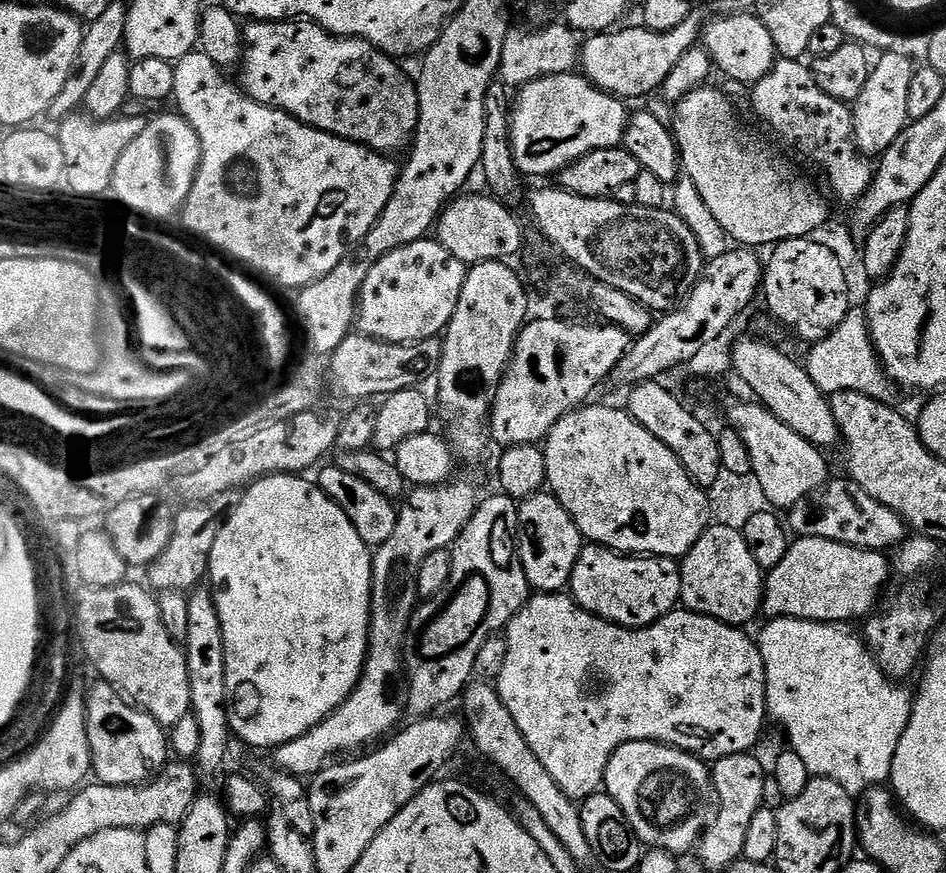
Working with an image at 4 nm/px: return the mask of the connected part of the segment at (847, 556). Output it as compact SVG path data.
M801 536L793 539L786 558L767 573L763 615L817 620L823 624L863 621L877 611L881 603L880 591L888 580L888 572L890 576L890 560L886 557L884 552L869 552L866 548L846 546L826 538Z

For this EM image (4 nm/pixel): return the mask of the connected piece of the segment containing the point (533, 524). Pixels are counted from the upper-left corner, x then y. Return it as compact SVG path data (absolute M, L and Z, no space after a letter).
M548 490L533 492L519 501L516 542L529 589L540 594L563 593L571 585L578 554L586 546L584 536L574 518L570 518L566 506Z

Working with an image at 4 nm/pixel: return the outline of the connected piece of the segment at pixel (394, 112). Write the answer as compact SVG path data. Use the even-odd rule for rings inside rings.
M254 20L245 23L242 28L244 34L244 54L238 65L240 72L239 87L244 89L254 102L265 104L271 108L280 108L286 114L290 114L296 120L303 124L309 124L312 128L317 128L323 132L329 132L335 136L341 136L343 140L352 140L356 144L364 144L368 148L373 148L376 152L385 154L396 154L399 148L407 149L413 136L416 135L418 126L418 94L416 93L415 79L407 76L399 68L397 61L386 55L385 52L379 52L373 44L368 44L365 40L353 40L351 36L334 36L327 32L322 26L313 24L310 20Z

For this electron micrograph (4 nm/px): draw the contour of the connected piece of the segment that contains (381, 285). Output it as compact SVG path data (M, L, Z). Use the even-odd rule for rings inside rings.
M435 238L414 241L387 252L364 276L355 323L363 335L391 344L439 337L450 318L454 318L467 273L466 265Z

